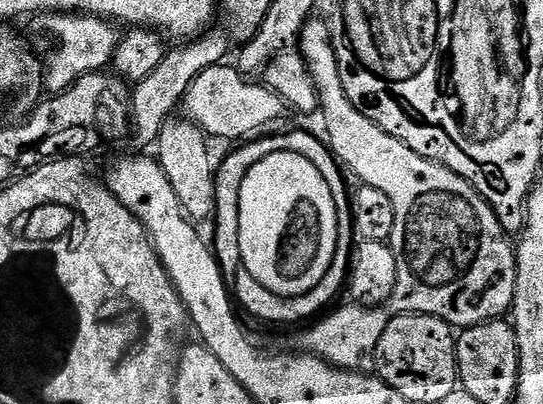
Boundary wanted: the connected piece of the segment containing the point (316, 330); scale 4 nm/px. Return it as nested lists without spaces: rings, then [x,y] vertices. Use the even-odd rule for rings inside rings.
[[[312,18],[307,22],[298,48],[317,86],[320,115],[326,121],[325,137],[330,150],[347,171],[350,169],[359,178],[357,181],[361,185],[376,188],[384,192],[388,200],[392,200],[396,224],[389,245],[396,256],[398,269],[396,288],[392,288],[392,296],[388,296],[386,302],[381,306],[349,304],[340,307],[335,314],[328,315],[307,332],[305,349],[339,370],[370,372],[376,366],[374,353],[380,344],[380,336],[384,336],[384,328],[388,328],[390,321],[402,314],[427,314],[444,320],[451,328],[478,326],[482,322],[492,322],[509,315],[516,292],[516,264],[512,261],[512,242],[506,239],[509,238],[508,232],[493,208],[480,197],[472,184],[468,184],[468,180],[448,167],[412,152],[408,144],[384,132],[384,128],[368,120],[368,116],[354,107],[342,87],[340,58],[334,55],[330,30],[324,21]]]

